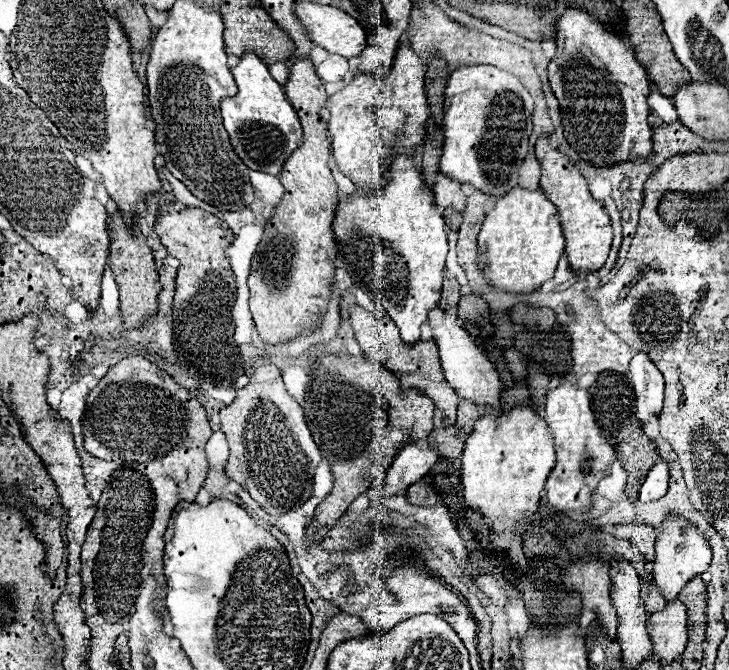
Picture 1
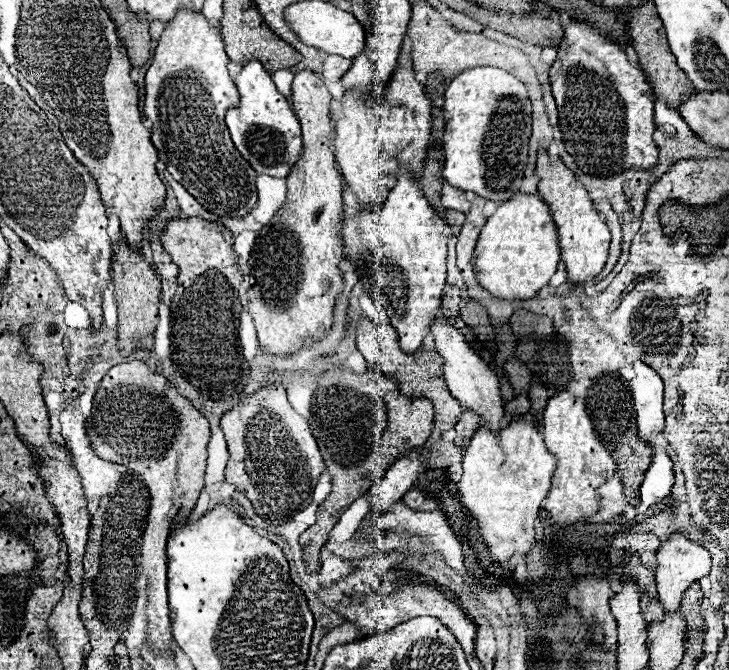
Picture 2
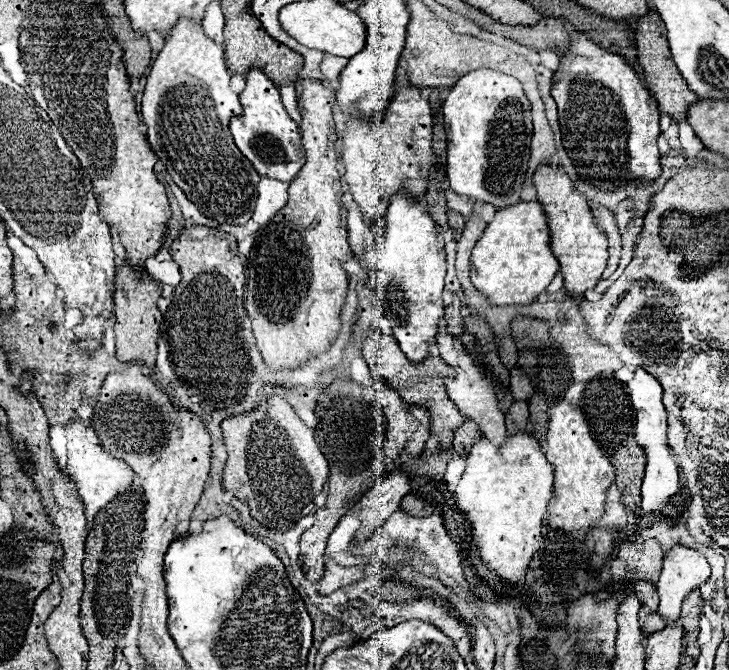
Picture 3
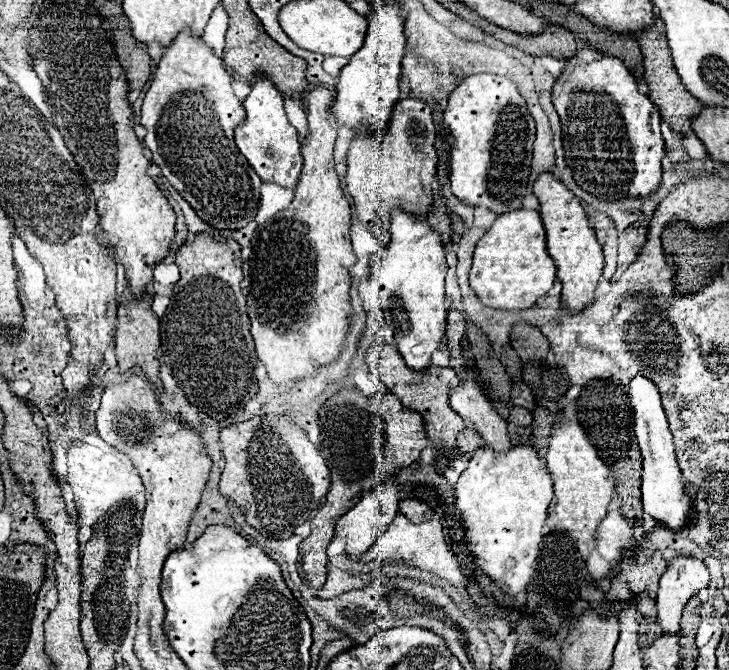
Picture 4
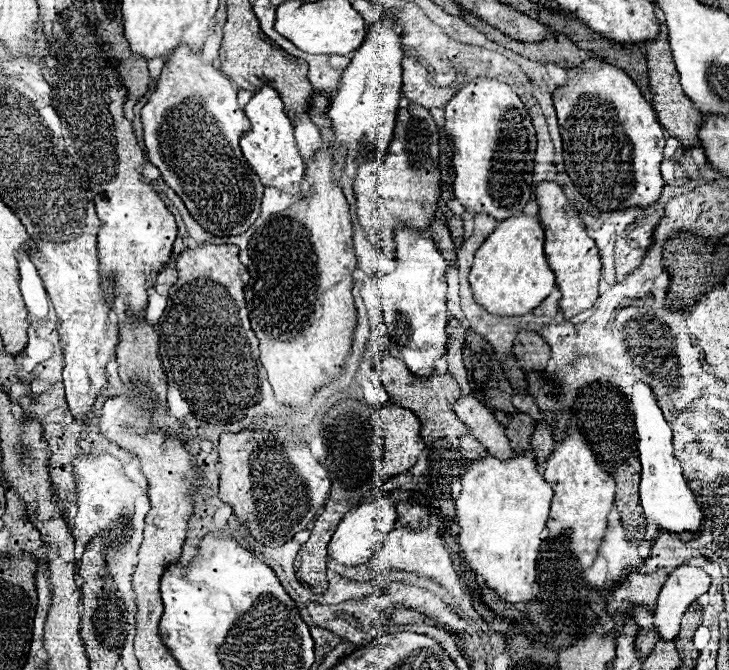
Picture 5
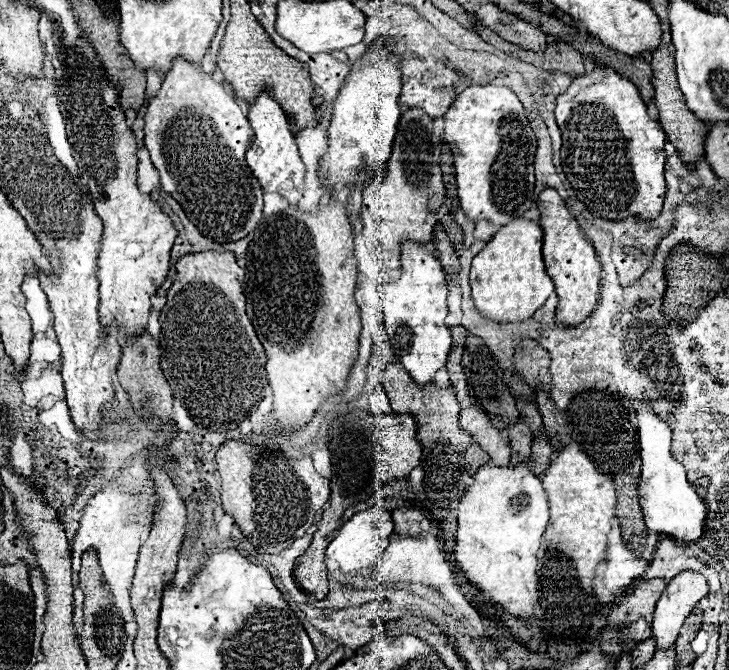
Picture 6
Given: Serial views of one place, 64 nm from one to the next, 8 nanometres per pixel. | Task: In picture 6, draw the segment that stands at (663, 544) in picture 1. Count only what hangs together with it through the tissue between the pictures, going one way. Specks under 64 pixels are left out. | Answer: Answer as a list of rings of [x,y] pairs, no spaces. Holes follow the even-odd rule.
[[[684,570],[668,582],[652,618],[656,648],[668,648],[676,642],[686,616],[706,594],[708,582],[700,572],[694,570]]]

